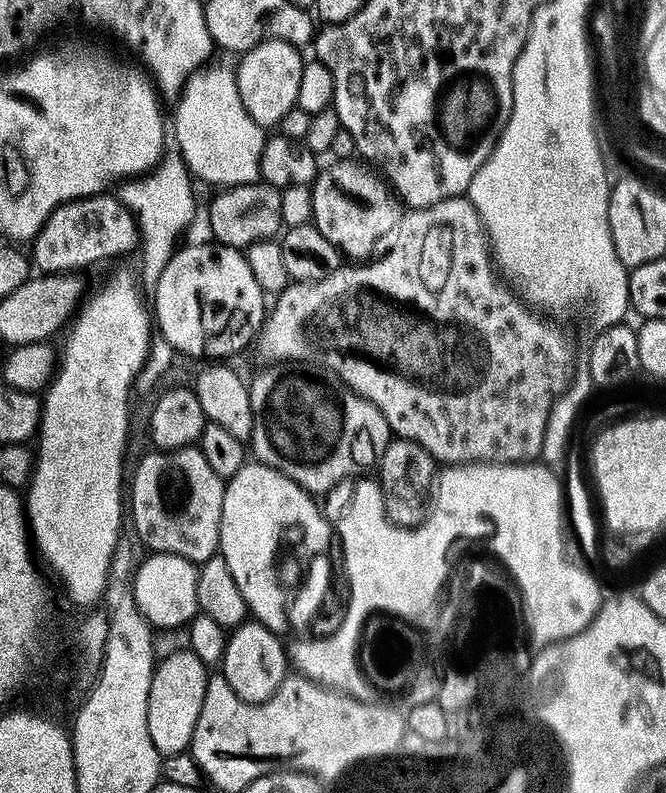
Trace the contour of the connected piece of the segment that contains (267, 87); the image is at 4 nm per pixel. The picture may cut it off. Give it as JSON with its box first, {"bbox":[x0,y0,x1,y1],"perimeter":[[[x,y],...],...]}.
{"bbox":[234,40,306,129],"perimeter":[[[267,40],[239,57],[240,65],[234,68],[238,94],[246,114],[250,114],[250,118],[254,118],[261,128],[275,129],[280,120],[286,118],[286,110],[296,107],[298,86],[302,83],[302,70],[306,63],[305,57],[300,56],[303,56],[301,49],[295,48],[293,44]]]}

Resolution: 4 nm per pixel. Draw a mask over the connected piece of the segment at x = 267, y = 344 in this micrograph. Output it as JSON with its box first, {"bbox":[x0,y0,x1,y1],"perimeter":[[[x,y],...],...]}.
{"bbox":[254,195,576,466],"perimeter":[[[467,195],[451,196],[442,202],[438,202],[434,206],[426,206],[425,208],[413,208],[405,211],[400,217],[400,222],[396,225],[394,231],[394,239],[392,249],[385,254],[381,260],[373,259],[371,262],[360,262],[355,266],[341,266],[336,268],[326,278],[321,280],[305,280],[303,282],[289,283],[287,290],[275,297],[273,306],[267,313],[266,319],[260,326],[260,331],[254,341],[254,349],[258,355],[264,359],[264,362],[299,362],[305,366],[319,366],[321,369],[327,370],[331,375],[337,376],[344,385],[348,387],[350,392],[366,398],[374,406],[378,406],[378,410],[382,414],[382,418],[386,418],[389,433],[395,434],[399,439],[409,440],[410,442],[418,442],[418,446],[422,446],[422,450],[426,450],[432,456],[432,459],[444,466],[453,464],[526,464],[536,462],[541,459],[544,451],[544,439],[546,438],[547,420],[550,418],[551,408],[556,405],[556,401],[569,384],[574,379],[574,367],[572,363],[576,360],[576,352],[572,349],[572,336],[563,328],[563,323],[557,322],[555,319],[549,318],[547,315],[541,314],[539,311],[533,310],[529,305],[525,304],[523,299],[501,277],[498,275],[497,269],[494,267],[490,245],[488,243],[488,233],[484,230],[484,223],[480,221],[480,215]]]}

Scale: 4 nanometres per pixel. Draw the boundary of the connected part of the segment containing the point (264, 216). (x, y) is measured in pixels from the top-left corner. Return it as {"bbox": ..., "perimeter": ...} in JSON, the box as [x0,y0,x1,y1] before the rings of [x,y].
{"bbox":[210,181,283,250],"perimeter":[[[264,181],[237,184],[223,189],[210,204],[210,228],[217,243],[228,248],[246,250],[256,241],[277,237],[283,229],[281,222],[281,189],[272,187]]]}

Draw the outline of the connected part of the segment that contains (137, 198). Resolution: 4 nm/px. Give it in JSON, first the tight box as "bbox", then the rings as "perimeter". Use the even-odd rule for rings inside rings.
{"bbox":[116,154,198,294],"perimeter":[[[176,154],[165,155],[149,173],[123,181],[116,190],[116,197],[135,216],[140,228],[142,266],[138,268],[141,289],[148,294],[155,293],[158,281],[173,253],[180,232],[193,220],[198,201],[193,197],[194,180],[187,164]]]}

